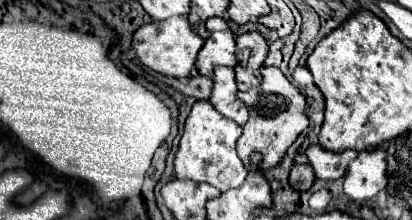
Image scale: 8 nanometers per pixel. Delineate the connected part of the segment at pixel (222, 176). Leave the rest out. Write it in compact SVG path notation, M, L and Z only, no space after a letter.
M195 101L185 121L183 137L179 141L179 149L175 155L175 177L209 183L219 191L239 187L247 175L247 169L243 167L235 151L235 143L239 135L241 135L241 127L219 115L209 101Z

